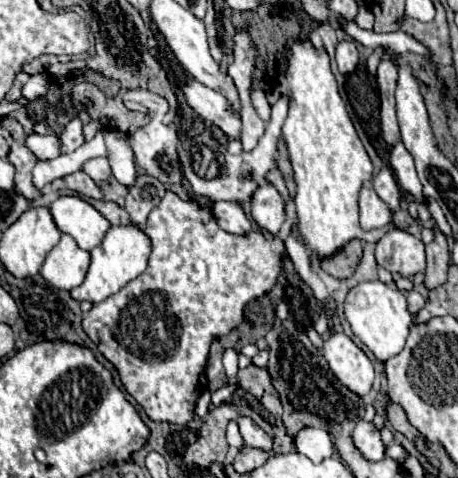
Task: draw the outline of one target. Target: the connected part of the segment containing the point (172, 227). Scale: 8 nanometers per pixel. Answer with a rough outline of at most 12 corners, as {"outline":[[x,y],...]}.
{"outline":[[167,191],[145,273],[83,331],[149,419],[187,425],[213,337],[285,253]]}

